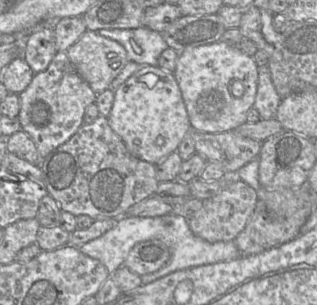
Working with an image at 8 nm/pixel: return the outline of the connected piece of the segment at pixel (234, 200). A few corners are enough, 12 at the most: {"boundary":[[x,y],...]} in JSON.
{"boundary":[[233,178],[188,221],[210,243],[232,241],[258,193]]}

